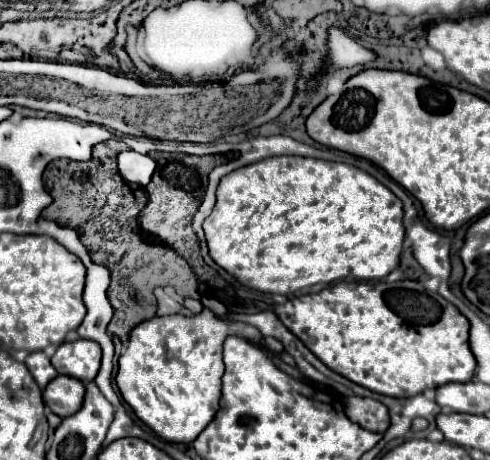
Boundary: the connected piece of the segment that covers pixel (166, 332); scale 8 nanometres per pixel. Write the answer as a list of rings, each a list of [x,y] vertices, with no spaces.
[[[203,307],[200,314],[194,316],[154,316],[150,320],[140,322],[130,332],[130,342],[126,352],[118,360],[118,374],[116,384],[120,388],[122,398],[130,404],[134,414],[148,424],[158,436],[170,442],[194,442],[198,434],[212,422],[214,414],[220,408],[222,396],[222,376],[224,376],[224,362],[222,362],[222,344],[226,336],[242,336],[254,346],[264,352],[270,352],[264,344],[264,336],[250,324],[242,322],[224,322],[212,314],[212,310]]]

